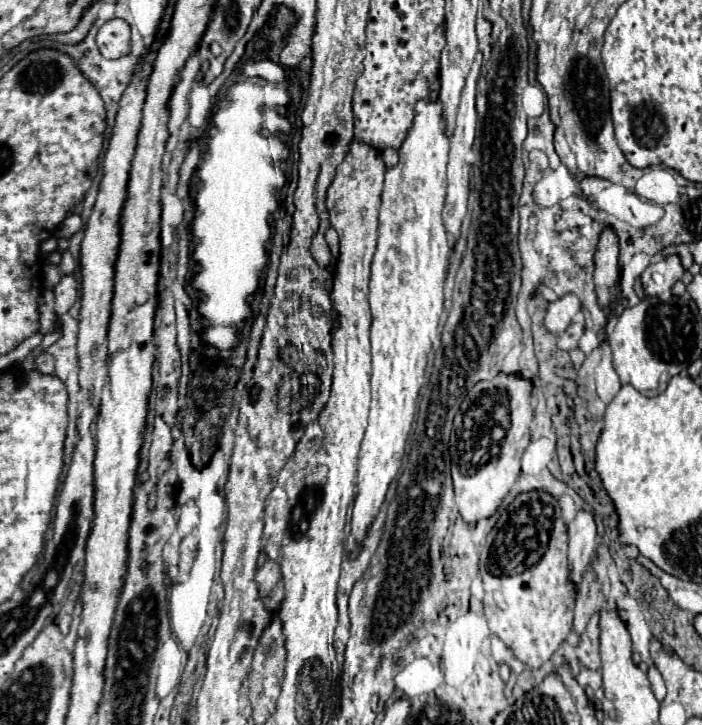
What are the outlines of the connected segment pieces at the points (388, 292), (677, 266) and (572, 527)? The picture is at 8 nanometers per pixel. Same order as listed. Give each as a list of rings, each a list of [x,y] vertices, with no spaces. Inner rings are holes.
[[[420,98],[416,102],[414,122],[408,136],[400,150],[395,149],[400,160],[396,166],[386,170],[376,254],[369,278],[368,306],[372,316],[370,406],[366,434],[362,450],[360,442],[356,462],[354,500],[350,502],[354,506],[352,536],[356,546],[366,536],[366,528],[378,514],[386,490],[402,464],[406,438],[416,414],[416,398],[426,378],[428,352],[432,350],[432,338],[438,334],[444,302],[442,290],[452,252],[452,246],[448,246],[448,232],[442,222],[450,136],[444,130],[444,112],[438,98]]]
[[[670,254],[658,264],[650,264],[640,276],[644,294],[646,296],[658,296],[662,292],[668,292],[674,286],[674,282],[678,282],[682,278],[684,272],[686,270],[682,268],[678,254]]]
[[[578,510],[574,520],[568,524],[570,550],[568,550],[568,566],[572,582],[580,584],[586,566],[590,564],[592,552],[596,548],[596,522],[594,514],[588,510]]]

